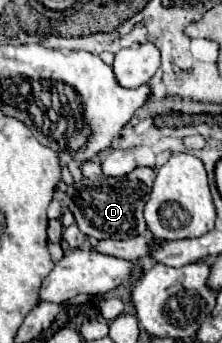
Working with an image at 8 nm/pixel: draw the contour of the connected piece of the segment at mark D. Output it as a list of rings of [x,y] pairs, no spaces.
[[[136,168],[126,176],[120,178],[98,178],[88,180],[84,178],[72,194],[74,206],[70,208],[78,228],[96,240],[114,238],[114,240],[126,240],[142,234],[146,230],[146,222],[142,218],[144,204],[150,196],[152,182],[154,182],[154,170],[152,168]]]

